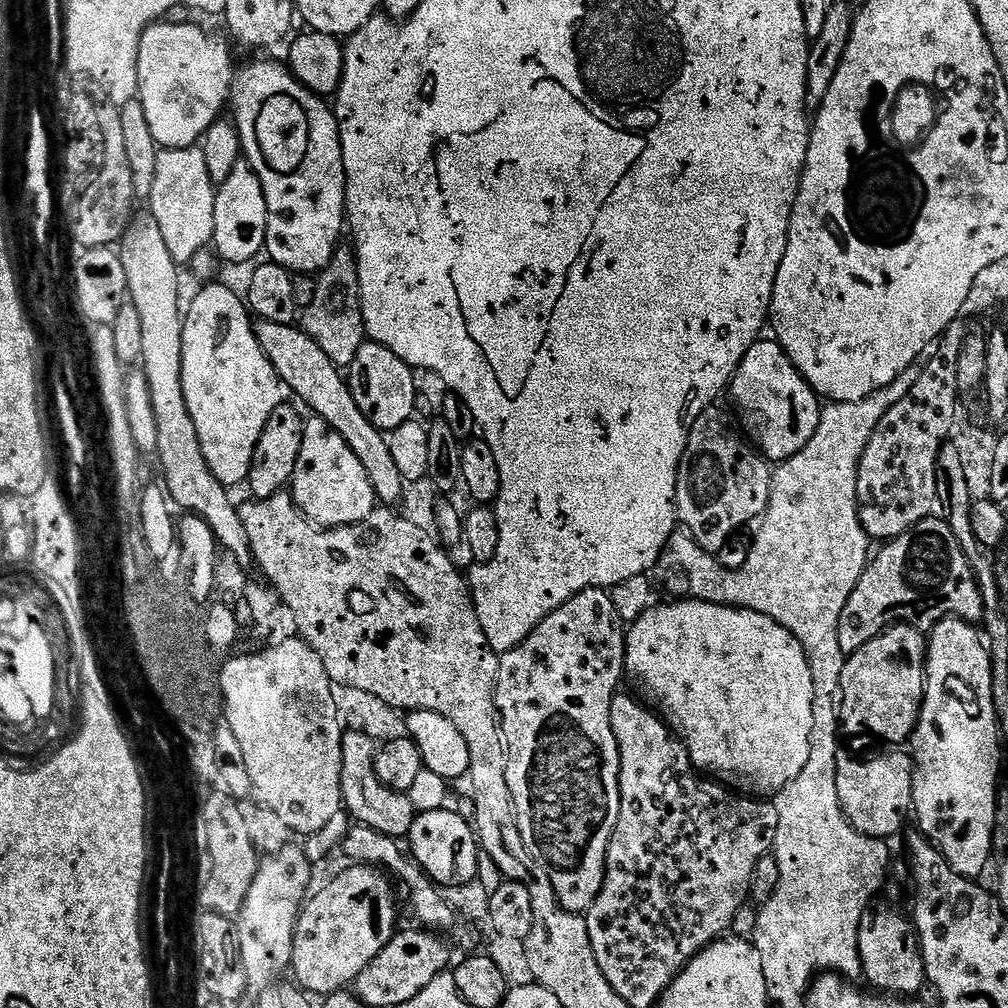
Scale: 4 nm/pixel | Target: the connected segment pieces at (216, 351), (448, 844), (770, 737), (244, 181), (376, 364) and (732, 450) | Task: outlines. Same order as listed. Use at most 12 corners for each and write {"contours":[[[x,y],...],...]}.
{"contours":[[[221,282],[183,317],[206,466],[243,485],[282,385]],[[445,806],[417,814],[407,843],[433,885],[476,880],[473,825]],[[648,608],[624,666],[693,768],[772,798],[814,678],[774,618]],[[241,158],[216,189],[212,244],[224,262],[265,251],[262,182]],[[386,346],[360,347],[348,388],[385,434],[413,419],[414,369]],[[719,407],[694,422],[676,518],[716,554],[770,502],[773,469]]]}

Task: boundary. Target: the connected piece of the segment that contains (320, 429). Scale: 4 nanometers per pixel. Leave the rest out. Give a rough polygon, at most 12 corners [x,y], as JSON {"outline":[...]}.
{"outline":[[321,416],[290,491],[324,530],[378,506],[362,462]]}

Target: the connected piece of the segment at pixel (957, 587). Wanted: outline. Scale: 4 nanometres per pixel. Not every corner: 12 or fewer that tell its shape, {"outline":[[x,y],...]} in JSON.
{"outline":[[943,518],[869,559],[838,622],[845,657],[893,624],[980,622]]}

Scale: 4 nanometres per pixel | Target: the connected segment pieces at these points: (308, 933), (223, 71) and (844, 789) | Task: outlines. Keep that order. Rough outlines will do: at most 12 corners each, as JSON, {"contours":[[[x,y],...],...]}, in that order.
{"contours":[[[348,867],[305,903],[291,975],[320,998],[398,928],[389,877]],[[157,22],[138,99],[161,149],[199,145],[236,80],[196,22]],[[911,755],[838,758],[854,830],[889,838],[913,811]]]}

